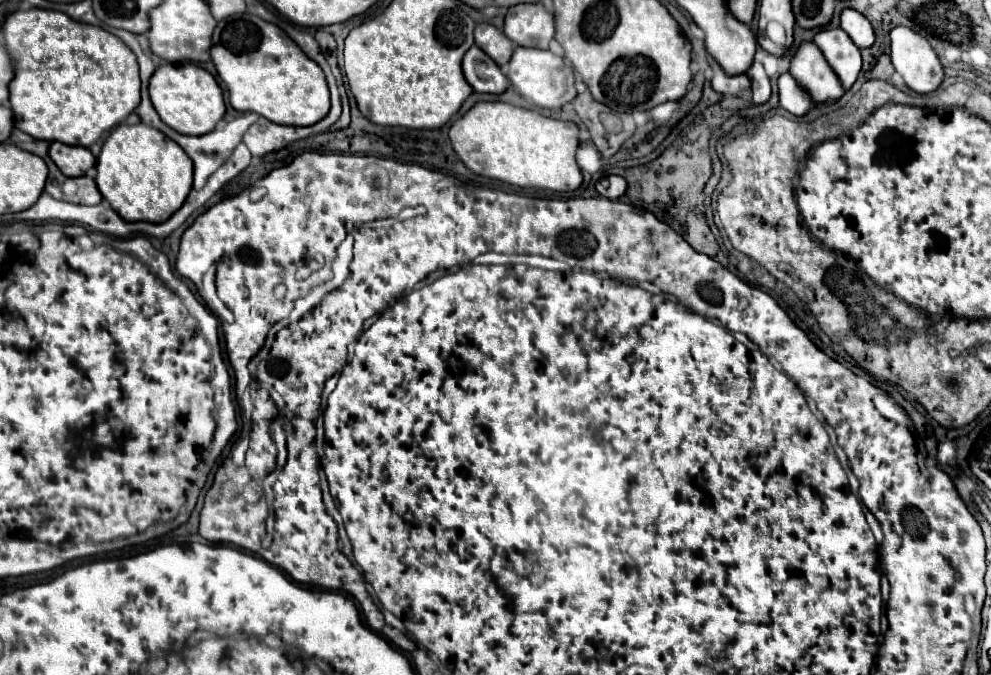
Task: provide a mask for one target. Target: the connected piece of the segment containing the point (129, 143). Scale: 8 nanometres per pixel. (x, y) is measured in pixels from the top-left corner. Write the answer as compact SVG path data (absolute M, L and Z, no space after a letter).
M143 123L117 125L103 143L95 171L101 195L125 221L167 221L183 205L193 183L193 163L187 153L161 131Z

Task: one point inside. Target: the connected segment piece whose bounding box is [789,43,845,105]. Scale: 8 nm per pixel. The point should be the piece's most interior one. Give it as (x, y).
(808, 68)

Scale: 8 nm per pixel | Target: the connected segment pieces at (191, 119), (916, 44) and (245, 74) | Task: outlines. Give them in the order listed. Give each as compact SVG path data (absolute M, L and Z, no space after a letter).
M165 63L163 67L159 67L151 77L149 95L159 117L169 127L173 127L183 135L205 135L213 131L217 121L221 121L225 115L223 91L217 85L215 77L193 63L181 63L181 65Z
M895 27L891 31L891 61L895 71L905 79L905 85L909 89L913 89L915 93L933 93L941 81L943 81L943 67L939 63L939 57L935 55L933 47L929 45L929 41L925 37L921 37L919 33L907 29L907 27Z
M231 15L217 23L211 57L237 111L255 111L280 125L313 125L329 113L329 89L321 67L277 25L257 15Z

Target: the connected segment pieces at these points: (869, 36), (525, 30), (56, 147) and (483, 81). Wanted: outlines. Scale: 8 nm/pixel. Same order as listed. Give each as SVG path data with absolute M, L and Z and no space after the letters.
M845 9L841 13L841 29L851 37L851 41L859 49L867 49L875 41L871 23L859 11L855 11L855 9Z
M521 3L509 7L505 15L505 35L515 45L547 49L555 35L553 15L541 3Z
M57 141L51 143L49 157L61 169L61 173L69 177L85 175L95 165L95 157L87 147L71 147Z
M475 45L463 57L463 75L473 91L479 93L503 93L509 87L501 69Z

